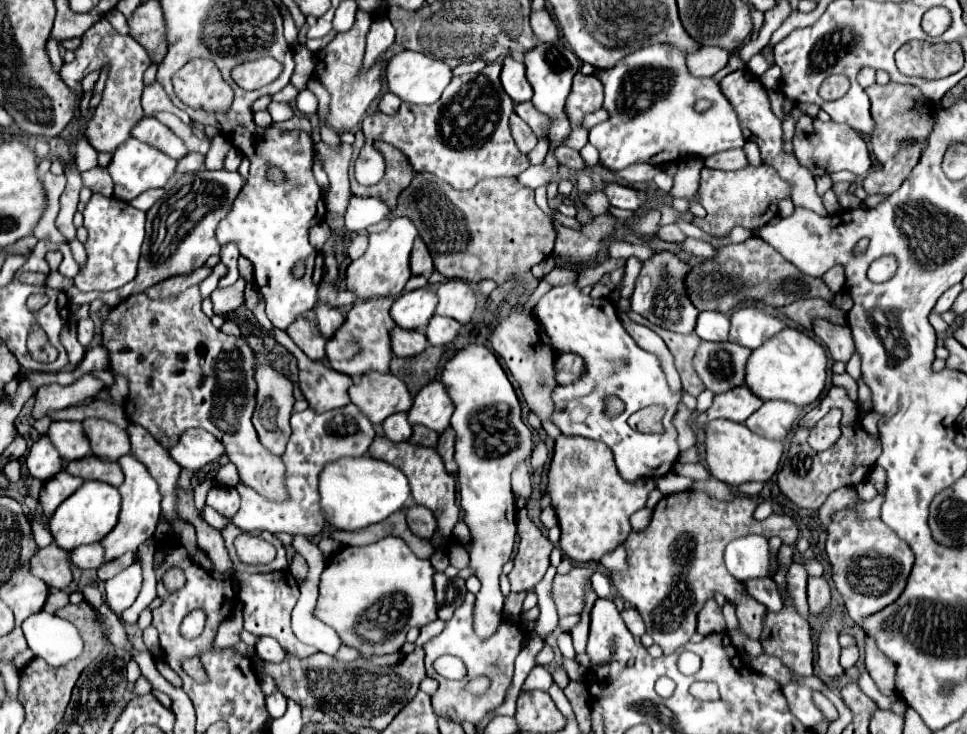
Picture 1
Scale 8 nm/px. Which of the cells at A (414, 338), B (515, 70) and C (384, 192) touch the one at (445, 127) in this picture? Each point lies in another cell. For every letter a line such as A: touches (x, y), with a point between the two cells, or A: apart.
A: apart
B: touches (503, 87)
C: touches (399, 150)

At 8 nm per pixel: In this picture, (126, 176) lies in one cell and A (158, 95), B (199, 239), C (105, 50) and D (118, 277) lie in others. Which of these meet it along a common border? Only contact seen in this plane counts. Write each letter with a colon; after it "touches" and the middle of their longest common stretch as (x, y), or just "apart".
A: apart
B: touches (171, 180)
C: touches (121, 144)
D: touches (121, 198)

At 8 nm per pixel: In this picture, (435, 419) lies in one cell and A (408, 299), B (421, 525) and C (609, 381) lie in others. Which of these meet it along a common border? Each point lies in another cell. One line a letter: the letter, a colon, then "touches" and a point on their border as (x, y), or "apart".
A: apart
B: apart
C: apart

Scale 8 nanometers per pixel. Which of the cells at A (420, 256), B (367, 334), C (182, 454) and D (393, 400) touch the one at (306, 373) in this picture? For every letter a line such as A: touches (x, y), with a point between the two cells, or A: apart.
A: apart
B: touches (338, 370)
C: apart
D: touches (347, 391)

